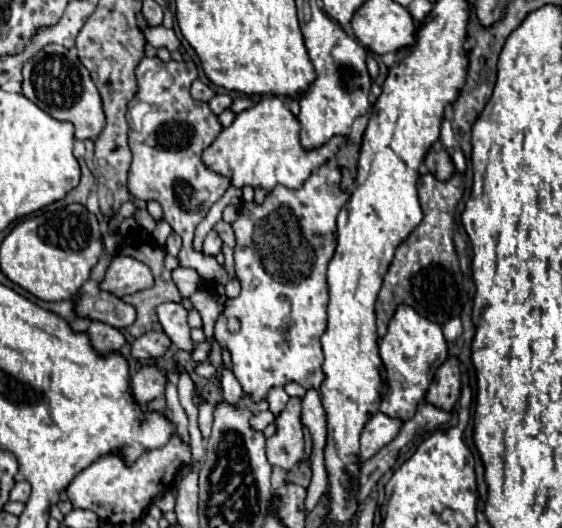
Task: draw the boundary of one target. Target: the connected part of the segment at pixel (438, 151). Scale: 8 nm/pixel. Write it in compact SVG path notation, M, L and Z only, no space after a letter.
M435 142L435 144L431 146L431 150L427 152L427 156L425 156L425 166L427 166L429 172L431 172L435 178L439 178L439 180L447 180L447 178L451 178L451 174L455 172L455 166L453 166L453 162L451 162L451 156L449 156L449 152L443 148L441 142Z

